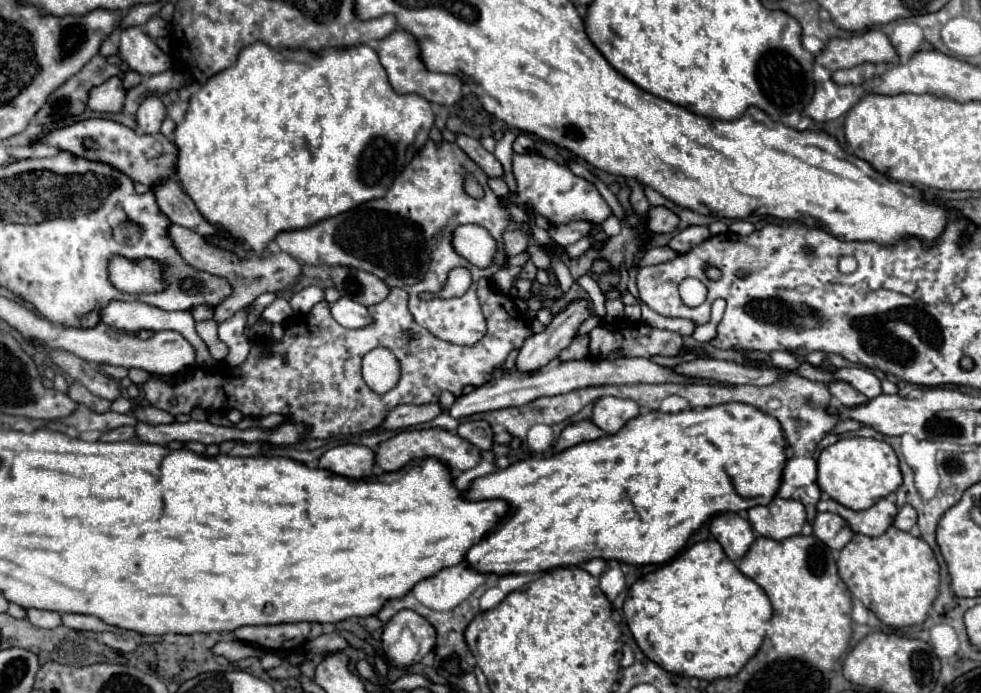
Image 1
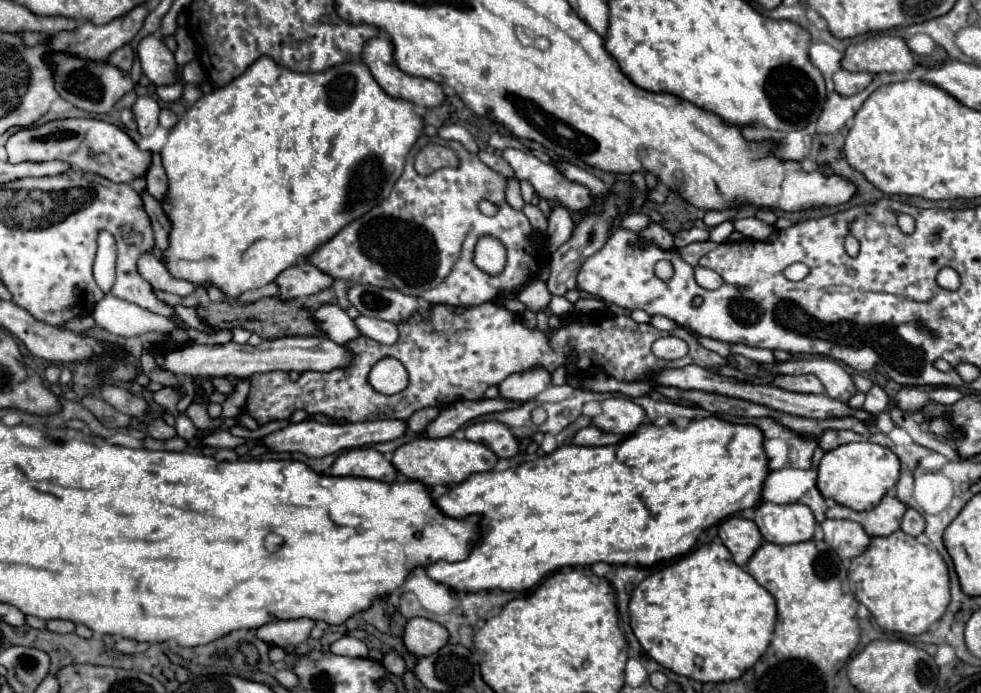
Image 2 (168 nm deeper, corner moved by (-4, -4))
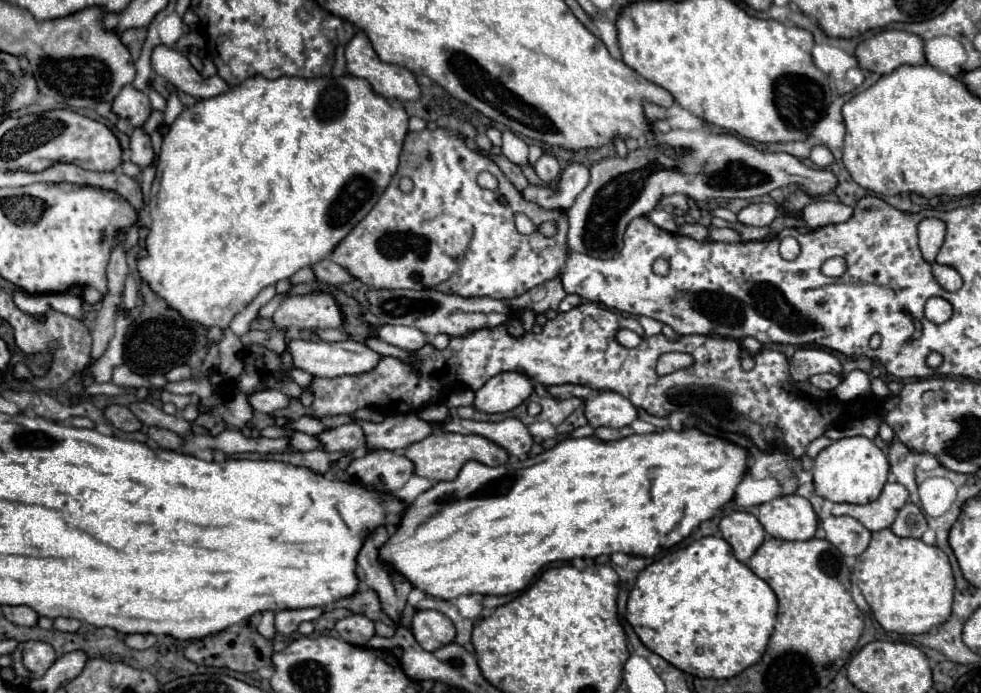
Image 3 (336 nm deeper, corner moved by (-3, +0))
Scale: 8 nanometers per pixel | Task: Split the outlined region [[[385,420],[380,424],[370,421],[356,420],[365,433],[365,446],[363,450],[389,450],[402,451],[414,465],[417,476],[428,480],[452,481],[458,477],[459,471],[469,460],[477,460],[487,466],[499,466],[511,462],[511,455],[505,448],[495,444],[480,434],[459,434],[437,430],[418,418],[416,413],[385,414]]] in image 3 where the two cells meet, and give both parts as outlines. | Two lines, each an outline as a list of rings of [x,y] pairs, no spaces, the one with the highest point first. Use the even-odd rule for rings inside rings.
[[[416,413],[385,414],[380,424],[356,420],[365,433],[363,450],[402,451],[411,444],[424,440],[437,428],[418,418]]]
[[[440,430],[433,431],[424,440],[411,444],[408,448],[402,450],[406,458],[409,458],[414,465],[414,471],[417,476],[428,480],[452,481],[458,477],[459,471],[469,460],[477,460],[487,466],[499,466],[511,462],[511,455],[505,448],[495,444],[480,434],[459,434],[449,433]]]

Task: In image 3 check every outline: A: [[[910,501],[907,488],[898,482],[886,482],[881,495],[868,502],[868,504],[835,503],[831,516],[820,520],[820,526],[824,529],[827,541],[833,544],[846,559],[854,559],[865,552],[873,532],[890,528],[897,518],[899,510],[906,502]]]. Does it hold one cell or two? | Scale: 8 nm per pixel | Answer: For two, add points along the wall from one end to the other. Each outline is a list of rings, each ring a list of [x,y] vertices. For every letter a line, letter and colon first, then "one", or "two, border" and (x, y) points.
A: two, border (831, 515), (850, 515), (858, 519), (872, 532)

